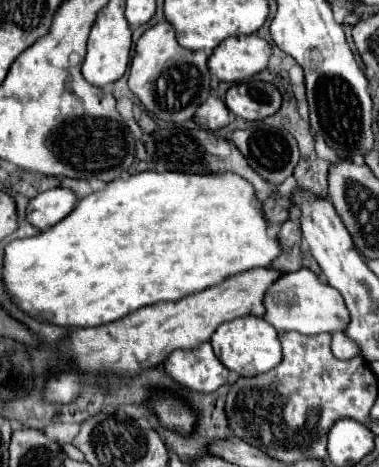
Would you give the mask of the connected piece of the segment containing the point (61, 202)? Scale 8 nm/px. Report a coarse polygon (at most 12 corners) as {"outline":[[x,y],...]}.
{"outline":[[69,188],[35,196],[27,220],[39,230],[61,222],[77,204]]}

